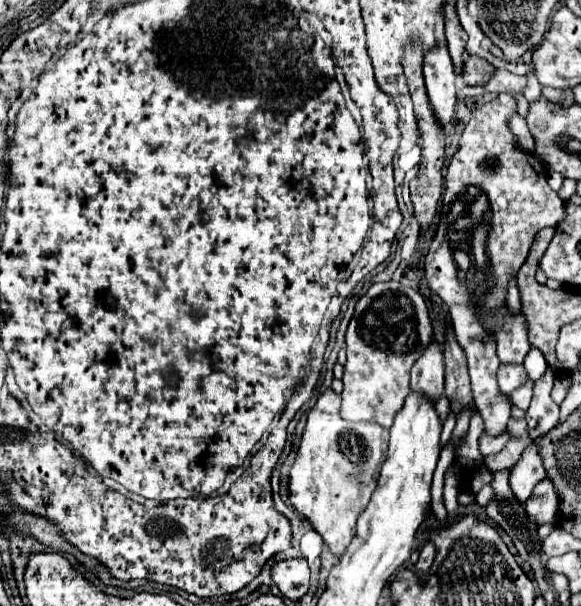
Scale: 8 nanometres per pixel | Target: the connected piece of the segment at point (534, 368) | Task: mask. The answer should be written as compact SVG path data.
M531 345L531 351L527 353L527 359L523 365L525 365L525 369L533 381L539 379L543 375L543 371L547 369L547 361L543 359L543 353L539 353L539 349L533 345Z

